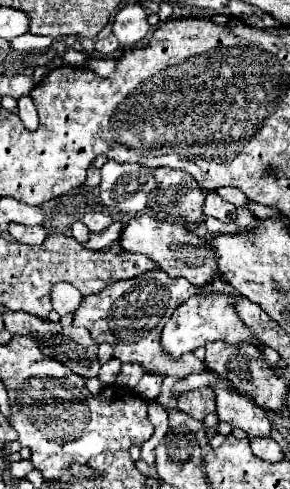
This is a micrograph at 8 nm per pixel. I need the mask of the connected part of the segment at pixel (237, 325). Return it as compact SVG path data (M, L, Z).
M196 294L196 296L188 298L184 304L178 306L178 310L172 314L172 318L166 322L166 326L162 330L162 346L174 358L180 358L182 354L192 352L198 346L204 346L214 340L222 340L222 342L230 342L230 344L254 342L260 346L258 338L244 326L244 322L236 314L234 298L230 294L208 294L208 296Z

